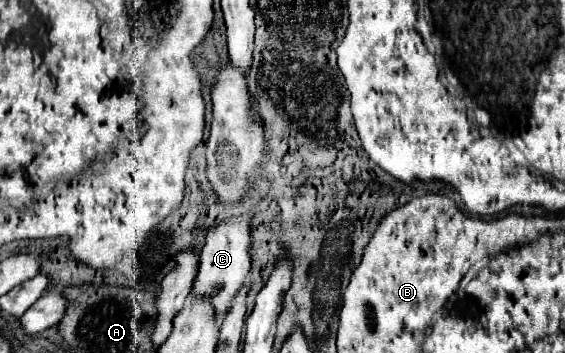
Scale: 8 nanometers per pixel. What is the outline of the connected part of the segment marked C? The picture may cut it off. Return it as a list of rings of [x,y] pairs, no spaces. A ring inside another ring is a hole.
[[[232,216],[222,220],[218,226],[214,226],[208,236],[206,242],[200,250],[200,262],[198,262],[198,272],[194,278],[194,286],[192,292],[194,296],[210,296],[212,290],[218,290],[212,296],[212,304],[214,304],[214,316],[216,322],[222,322],[222,316],[228,312],[230,308],[230,300],[232,296],[242,288],[242,284],[248,278],[250,272],[250,218],[248,216]]]

